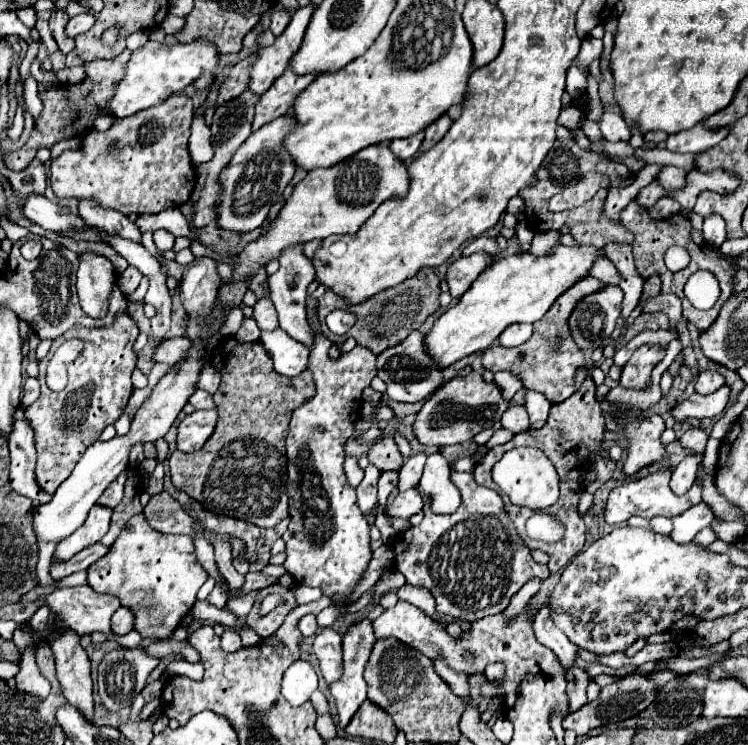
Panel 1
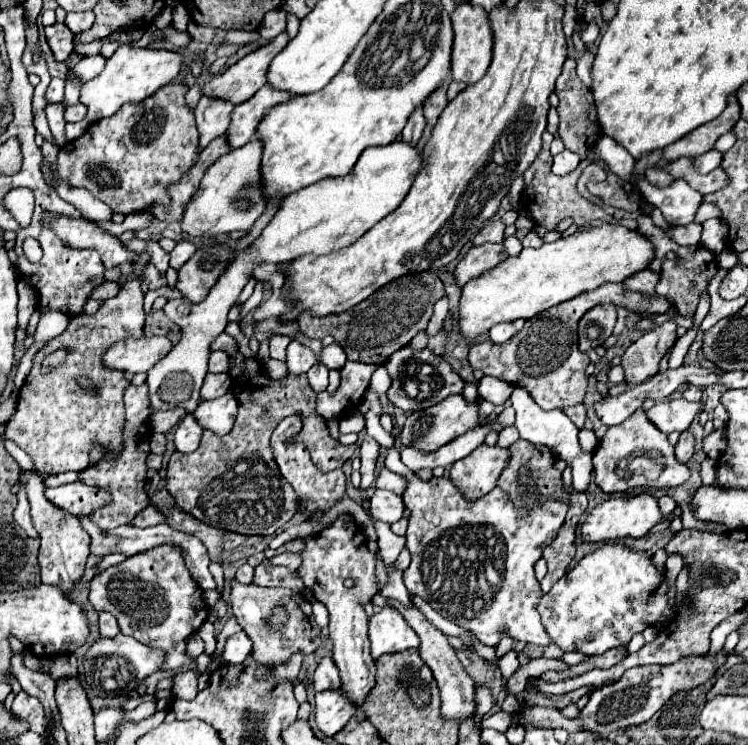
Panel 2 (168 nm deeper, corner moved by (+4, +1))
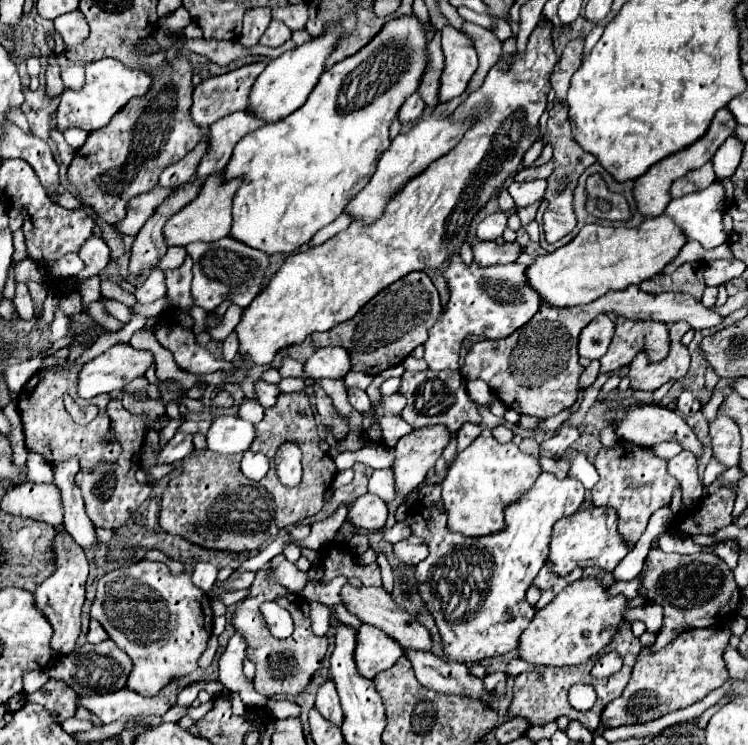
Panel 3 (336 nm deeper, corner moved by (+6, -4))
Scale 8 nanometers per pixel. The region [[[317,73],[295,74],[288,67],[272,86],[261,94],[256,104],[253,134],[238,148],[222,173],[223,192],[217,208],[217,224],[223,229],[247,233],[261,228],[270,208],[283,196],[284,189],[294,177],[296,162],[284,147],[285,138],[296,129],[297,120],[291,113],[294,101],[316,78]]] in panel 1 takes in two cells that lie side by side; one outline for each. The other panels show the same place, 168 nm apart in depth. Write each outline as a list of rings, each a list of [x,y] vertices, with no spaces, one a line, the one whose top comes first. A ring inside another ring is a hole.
[[[288,67],[272,86],[261,94],[260,101],[256,104],[252,130],[258,130],[264,124],[291,113],[296,97],[299,97],[318,76],[317,73],[295,74],[292,67]]]
[[[292,113],[264,124],[238,148],[222,173],[223,192],[217,208],[217,224],[223,229],[247,233],[261,228],[270,208],[283,196],[284,189],[294,177],[296,162],[284,147],[285,138],[296,129],[297,120]]]

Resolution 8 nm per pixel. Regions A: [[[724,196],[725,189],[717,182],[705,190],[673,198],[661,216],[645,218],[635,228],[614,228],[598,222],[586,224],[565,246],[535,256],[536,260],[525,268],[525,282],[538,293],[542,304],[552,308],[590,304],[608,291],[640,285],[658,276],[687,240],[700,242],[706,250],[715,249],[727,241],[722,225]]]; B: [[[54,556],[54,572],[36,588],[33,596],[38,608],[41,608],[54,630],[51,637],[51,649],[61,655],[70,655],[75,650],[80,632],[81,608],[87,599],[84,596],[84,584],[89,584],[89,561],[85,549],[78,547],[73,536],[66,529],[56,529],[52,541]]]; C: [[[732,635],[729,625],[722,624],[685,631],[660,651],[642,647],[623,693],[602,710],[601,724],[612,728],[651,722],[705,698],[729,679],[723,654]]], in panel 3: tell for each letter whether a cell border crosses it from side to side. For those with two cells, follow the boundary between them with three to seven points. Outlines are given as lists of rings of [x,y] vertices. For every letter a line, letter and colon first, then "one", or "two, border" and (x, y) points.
A: two, border (663, 214), (673, 221), (687, 239)
B: one
C: one

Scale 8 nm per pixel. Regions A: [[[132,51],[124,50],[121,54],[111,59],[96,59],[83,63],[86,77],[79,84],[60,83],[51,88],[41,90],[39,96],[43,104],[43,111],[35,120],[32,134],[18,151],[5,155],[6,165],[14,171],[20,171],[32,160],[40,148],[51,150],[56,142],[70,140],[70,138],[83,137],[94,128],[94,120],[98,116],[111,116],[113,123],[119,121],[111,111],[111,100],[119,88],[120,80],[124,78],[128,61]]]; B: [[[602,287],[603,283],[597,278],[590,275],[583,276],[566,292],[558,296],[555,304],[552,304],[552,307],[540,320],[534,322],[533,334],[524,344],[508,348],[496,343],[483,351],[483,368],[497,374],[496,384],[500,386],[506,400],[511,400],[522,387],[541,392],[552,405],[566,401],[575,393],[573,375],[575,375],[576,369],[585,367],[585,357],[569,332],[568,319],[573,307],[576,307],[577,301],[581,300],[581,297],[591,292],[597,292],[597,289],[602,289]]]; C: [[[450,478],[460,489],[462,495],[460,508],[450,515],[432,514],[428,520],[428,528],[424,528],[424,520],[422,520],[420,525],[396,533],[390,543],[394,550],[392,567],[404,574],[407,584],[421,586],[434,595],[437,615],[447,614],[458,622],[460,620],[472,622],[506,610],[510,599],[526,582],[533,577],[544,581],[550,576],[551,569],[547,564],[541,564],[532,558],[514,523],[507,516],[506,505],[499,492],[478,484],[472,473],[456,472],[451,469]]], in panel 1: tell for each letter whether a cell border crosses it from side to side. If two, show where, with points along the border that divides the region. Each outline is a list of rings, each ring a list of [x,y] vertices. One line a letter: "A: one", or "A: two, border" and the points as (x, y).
A: one
B: two, border (497, 374), (501, 370), (511, 370), (523, 381), (524, 386)
C: one

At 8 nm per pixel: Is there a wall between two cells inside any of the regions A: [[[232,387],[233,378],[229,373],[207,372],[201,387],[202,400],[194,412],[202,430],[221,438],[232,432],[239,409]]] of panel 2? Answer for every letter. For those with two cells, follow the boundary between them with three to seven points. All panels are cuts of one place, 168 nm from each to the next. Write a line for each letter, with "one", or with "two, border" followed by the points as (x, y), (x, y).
A: two, border (231, 392), (211, 399), (202, 399)

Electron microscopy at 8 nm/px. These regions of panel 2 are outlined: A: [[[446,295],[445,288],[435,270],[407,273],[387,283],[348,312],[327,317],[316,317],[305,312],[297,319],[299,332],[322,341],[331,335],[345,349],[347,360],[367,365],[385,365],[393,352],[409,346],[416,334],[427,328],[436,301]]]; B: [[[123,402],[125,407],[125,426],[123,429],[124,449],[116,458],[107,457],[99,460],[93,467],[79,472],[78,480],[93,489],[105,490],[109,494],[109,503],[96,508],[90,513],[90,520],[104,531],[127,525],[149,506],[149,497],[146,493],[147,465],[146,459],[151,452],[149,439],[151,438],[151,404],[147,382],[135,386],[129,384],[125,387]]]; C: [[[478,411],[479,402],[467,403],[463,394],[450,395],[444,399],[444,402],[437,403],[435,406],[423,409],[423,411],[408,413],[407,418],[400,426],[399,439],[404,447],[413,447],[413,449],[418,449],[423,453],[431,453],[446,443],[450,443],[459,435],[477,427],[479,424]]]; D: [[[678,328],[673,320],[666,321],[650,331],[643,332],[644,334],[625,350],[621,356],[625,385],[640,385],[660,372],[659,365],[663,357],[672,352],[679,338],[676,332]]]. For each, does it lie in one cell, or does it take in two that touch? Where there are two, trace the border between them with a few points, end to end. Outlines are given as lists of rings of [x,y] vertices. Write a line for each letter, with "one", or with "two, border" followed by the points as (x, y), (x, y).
A: one
B: one
C: one
D: one

